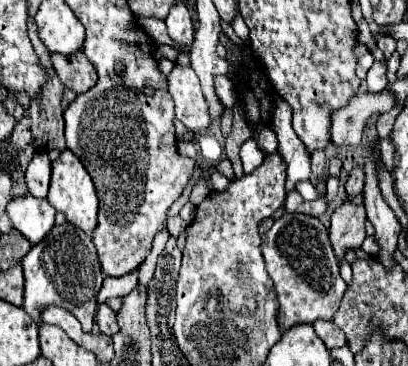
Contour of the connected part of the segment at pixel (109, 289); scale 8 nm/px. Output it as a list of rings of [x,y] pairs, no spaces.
[[[133,270],[131,274],[123,276],[123,278],[105,278],[103,286],[99,290],[97,306],[107,302],[109,298],[123,298],[127,292],[131,292],[135,288],[135,284],[137,284],[137,270]]]

